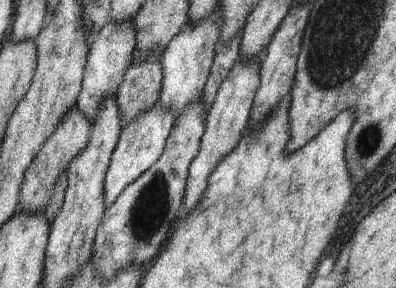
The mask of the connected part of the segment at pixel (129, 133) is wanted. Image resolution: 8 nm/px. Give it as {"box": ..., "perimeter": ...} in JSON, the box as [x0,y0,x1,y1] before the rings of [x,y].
{"box":[104,100,178,211],"perimeter":[[[160,100],[152,110],[144,112],[123,129],[104,182],[106,211],[114,205],[114,202],[128,186],[131,186],[139,177],[143,176],[143,173],[146,173],[155,163],[158,163],[167,148],[167,141],[175,127],[176,119],[178,118],[175,114],[168,110],[166,106],[162,106]]]}

